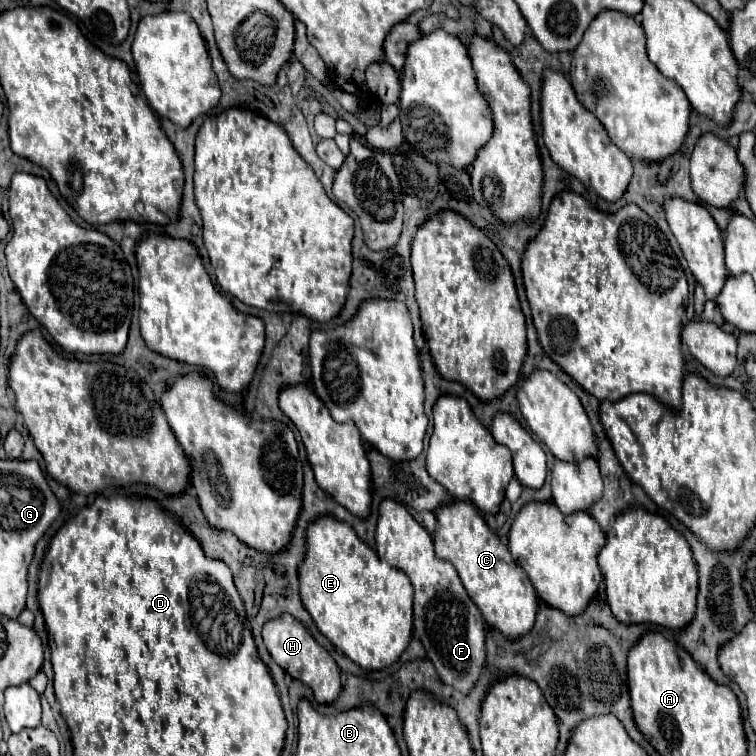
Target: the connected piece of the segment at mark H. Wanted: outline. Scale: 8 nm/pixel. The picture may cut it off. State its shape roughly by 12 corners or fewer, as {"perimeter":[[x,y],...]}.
{"perimeter":[[294,616],[264,624],[272,658],[322,704],[340,690],[334,658]]}

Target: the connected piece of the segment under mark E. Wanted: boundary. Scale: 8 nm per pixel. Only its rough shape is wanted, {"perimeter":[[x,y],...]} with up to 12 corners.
{"perimeter":[[350,524],[306,528],[302,604],[360,668],[413,632],[412,584]]}

